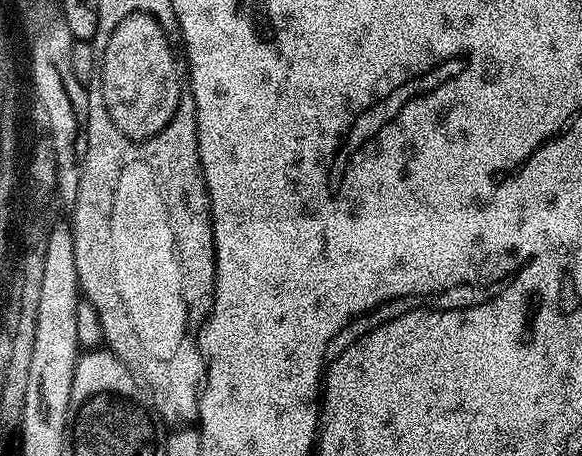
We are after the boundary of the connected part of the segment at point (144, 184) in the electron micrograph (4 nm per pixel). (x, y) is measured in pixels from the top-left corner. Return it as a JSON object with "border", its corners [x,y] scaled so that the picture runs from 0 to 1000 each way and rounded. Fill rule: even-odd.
{"border":[[[162,164],[158,180],[146,186],[151,215],[148,311],[149,333],[137,390],[136,423],[124,454],[127,482],[127,546],[131,548],[131,601],[139,647],[158,671],[165,671],[165,689],[172,689],[172,715],[179,715],[179,754],[203,787],[216,796],[216,805],[254,853],[261,871],[266,904],[287,932],[326,934],[340,919],[340,873],[347,844],[354,840],[354,783],[344,761],[344,721],[357,686],[368,673],[368,498],[361,476],[361,428],[354,414],[354,393],[347,379],[344,329],[340,327],[340,261],[337,259],[337,224],[326,191],[311,195],[308,232],[301,254],[278,289],[258,307],[237,314],[222,307],[194,274],[186,241],[180,239],[179,202],[174,195],[174,164]]]}

